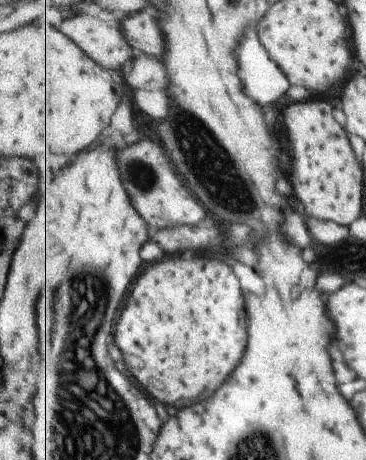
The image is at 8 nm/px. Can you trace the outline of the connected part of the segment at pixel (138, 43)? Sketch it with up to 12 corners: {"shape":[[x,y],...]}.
{"shape":[[149,12],[125,18],[123,36],[151,56],[165,54],[159,22]]}

